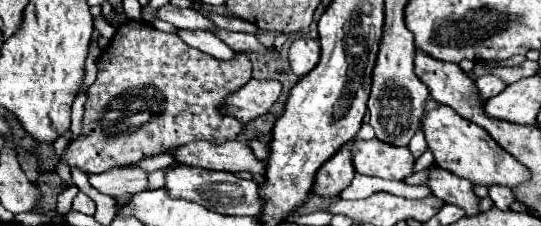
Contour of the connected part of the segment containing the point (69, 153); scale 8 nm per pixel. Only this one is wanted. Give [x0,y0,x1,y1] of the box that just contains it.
[62,20,252,174]

